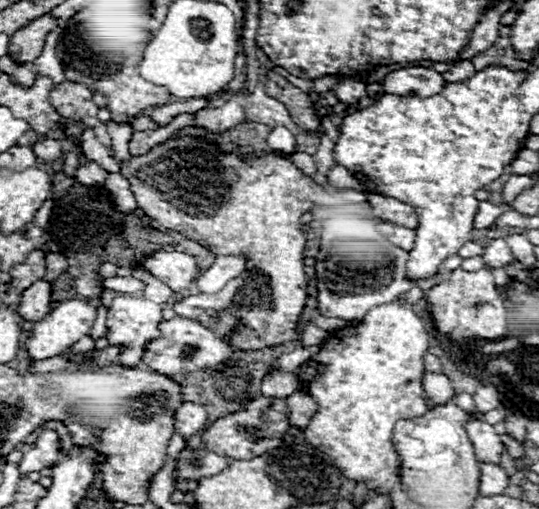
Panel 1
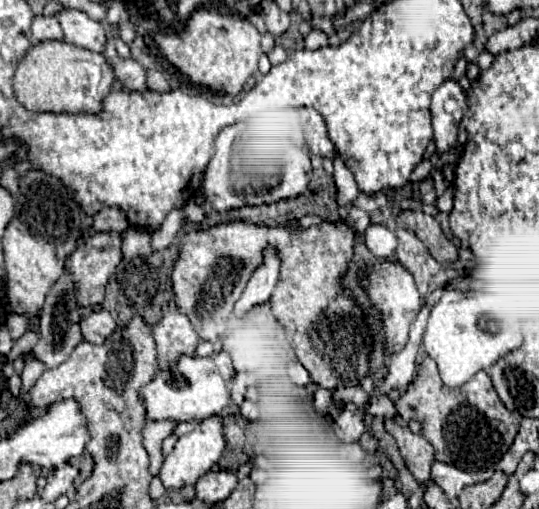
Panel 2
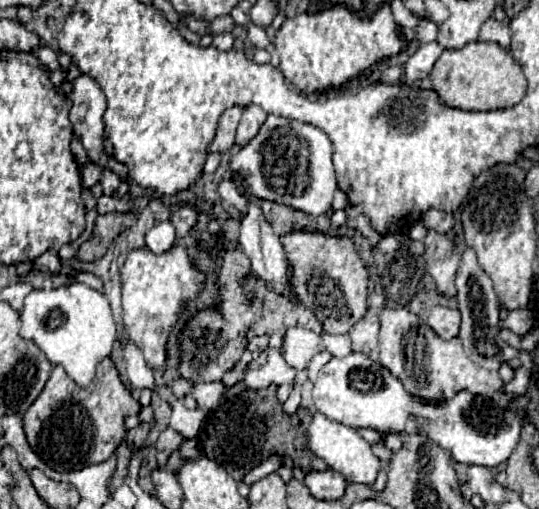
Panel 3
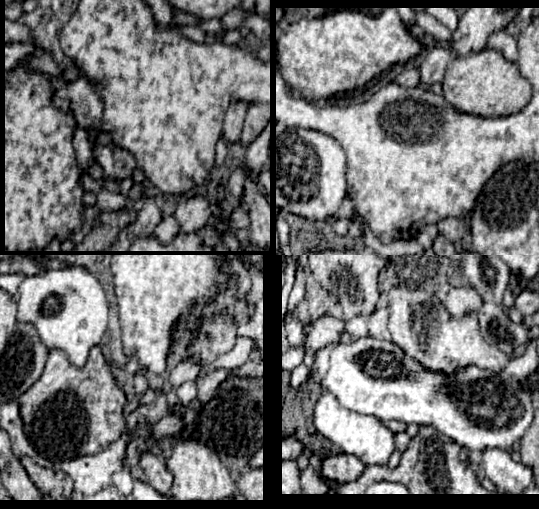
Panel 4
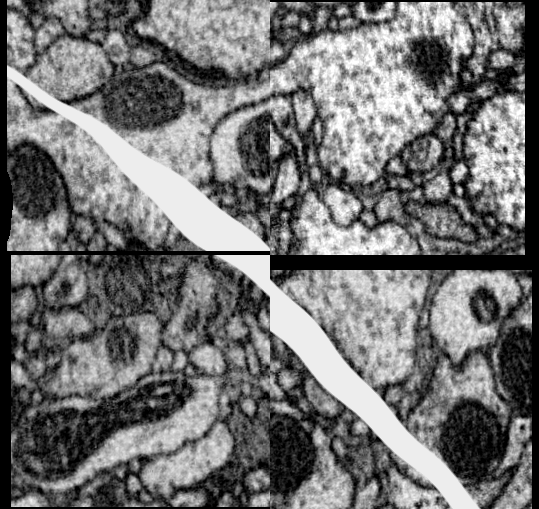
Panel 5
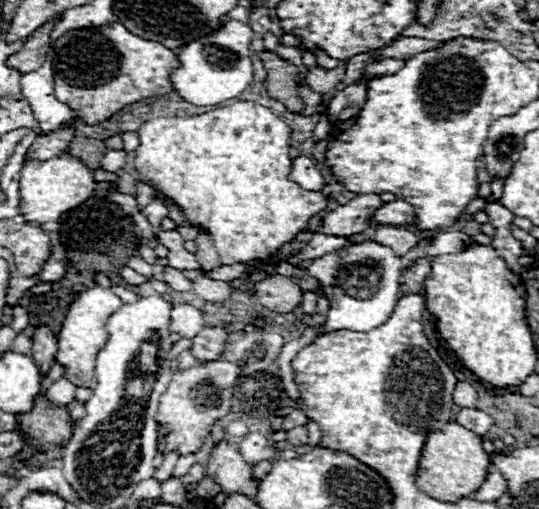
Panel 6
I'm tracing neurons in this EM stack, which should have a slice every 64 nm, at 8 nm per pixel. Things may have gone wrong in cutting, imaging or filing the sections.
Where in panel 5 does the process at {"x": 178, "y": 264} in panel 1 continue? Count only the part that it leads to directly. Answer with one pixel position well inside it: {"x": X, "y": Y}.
{"x": 210, "y": 361}

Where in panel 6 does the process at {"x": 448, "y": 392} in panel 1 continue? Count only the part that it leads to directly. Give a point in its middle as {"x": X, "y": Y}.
{"x": 472, "y": 419}

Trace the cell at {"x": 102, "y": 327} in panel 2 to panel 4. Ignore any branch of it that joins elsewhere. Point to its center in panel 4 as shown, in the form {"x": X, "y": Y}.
{"x": 459, "y": 303}

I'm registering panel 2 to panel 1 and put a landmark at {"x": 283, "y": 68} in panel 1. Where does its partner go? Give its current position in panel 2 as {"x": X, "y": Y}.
{"x": 456, "y": 244}

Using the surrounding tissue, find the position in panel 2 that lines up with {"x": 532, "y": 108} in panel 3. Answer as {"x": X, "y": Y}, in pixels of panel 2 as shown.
{"x": 6, "y": 108}

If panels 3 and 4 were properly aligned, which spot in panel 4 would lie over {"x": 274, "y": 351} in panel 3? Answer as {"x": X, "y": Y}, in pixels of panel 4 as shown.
{"x": 286, "y": 336}

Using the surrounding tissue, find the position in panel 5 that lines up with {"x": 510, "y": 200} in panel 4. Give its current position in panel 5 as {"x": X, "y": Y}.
{"x": 35, "y": 195}

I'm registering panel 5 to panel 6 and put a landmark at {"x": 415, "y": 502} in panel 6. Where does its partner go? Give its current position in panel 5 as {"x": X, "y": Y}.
{"x": 22, "y": 114}

